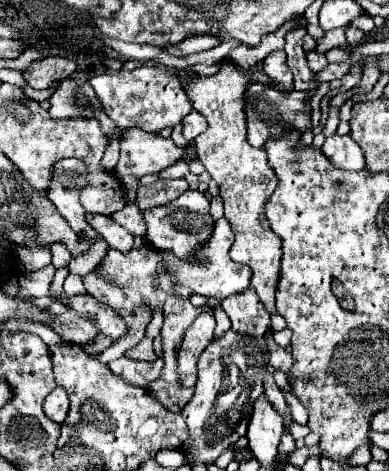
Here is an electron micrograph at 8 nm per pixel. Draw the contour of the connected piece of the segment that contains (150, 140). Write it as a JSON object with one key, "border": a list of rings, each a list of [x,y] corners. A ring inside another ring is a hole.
{"border":[[[136,127],[122,131],[120,149],[120,159],[114,169],[116,175],[134,175],[138,179],[162,171],[186,155],[186,151],[176,147],[172,139],[162,139],[158,133],[146,133]]]}

